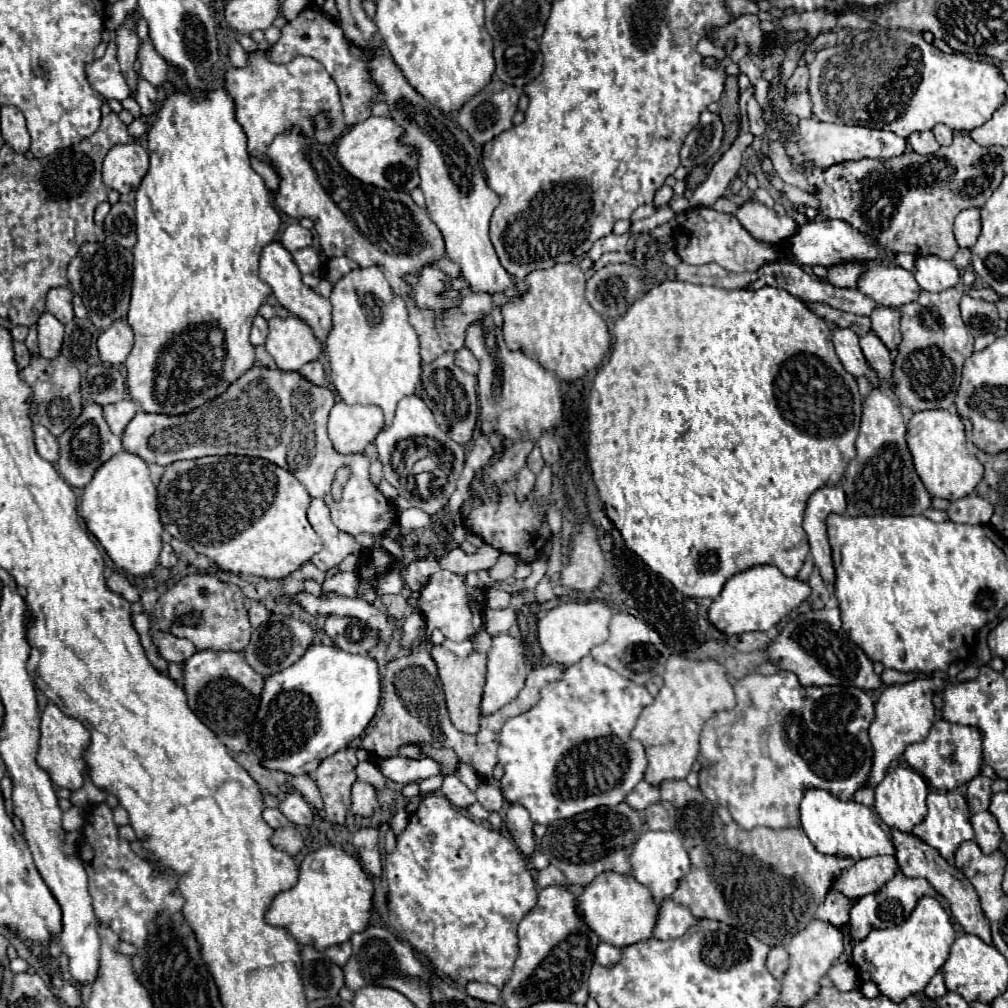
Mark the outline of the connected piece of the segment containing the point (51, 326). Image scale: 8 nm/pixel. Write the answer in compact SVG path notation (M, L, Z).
M42 313L38 319L38 343L40 343L40 355L44 359L54 359L60 355L64 339L64 325L52 315Z

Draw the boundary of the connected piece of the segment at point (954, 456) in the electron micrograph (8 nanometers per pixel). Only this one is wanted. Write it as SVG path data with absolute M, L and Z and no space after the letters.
M946 409L914 413L908 421L906 441L914 459L916 473L920 475L924 487L932 497L956 501L970 495L974 487L980 483L984 475L984 465L974 455L970 455L966 447L964 423L960 421L958 413L950 413Z

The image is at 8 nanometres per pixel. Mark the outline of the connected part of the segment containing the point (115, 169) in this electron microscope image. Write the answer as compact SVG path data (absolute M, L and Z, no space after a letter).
M126 143L112 147L102 165L102 179L106 187L118 193L134 191L148 173L148 151L140 143Z

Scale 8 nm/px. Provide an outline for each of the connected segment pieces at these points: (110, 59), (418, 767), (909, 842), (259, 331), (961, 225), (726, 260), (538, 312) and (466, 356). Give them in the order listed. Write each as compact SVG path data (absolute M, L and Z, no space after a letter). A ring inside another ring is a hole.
M108 43L108 49L102 59L88 65L88 81L106 99L118 99L124 101L130 97L130 89L126 85L126 79L118 67L116 61L116 45Z
M394 757L394 759L380 761L378 767L386 779L400 783L400 785L408 785L416 779L428 779L440 773L440 765L430 757L420 759L420 761L406 759L406 757Z
M892 829L890 835L892 835L892 843L896 847L896 861L898 861L900 869L902 869L902 873L906 877L924 877L924 879L928 879L932 883L932 887L948 901L950 913L962 925L962 929L966 933L978 935L986 943L992 943L992 939L990 939L990 923L988 923L988 919L984 917L984 913L980 909L978 895L972 889L972 883L962 875L962 871L958 871L954 865L950 865L946 859L942 859L938 855L938 851L934 851L934 847L922 843L916 835L902 833L898 829Z
M258 315L258 317L254 319L254 325L252 325L250 343L256 347L256 345L264 345L264 341L266 341L266 319Z
M966 209L956 217L954 235L958 247L972 247L980 235L980 209Z
M698 207L690 209L686 223L674 229L674 239L678 245L678 255L684 263L690 265L704 265L704 263L718 263L728 271L742 273L742 271L756 271L758 267L770 263L770 261L786 261L784 255L780 255L778 249L758 243L740 223L734 215L718 213L710 207Z
M574 263L532 271L522 281L524 295L502 307L506 345L536 359L562 381L576 381L596 369L610 351L610 333L606 321L586 303L584 287L586 277Z
M460 349L458 353L456 353L456 363L458 363L458 367L462 367L466 373L472 373L472 375L476 375L478 371L480 371L480 363L478 363L478 359L472 355L472 351L470 349Z

